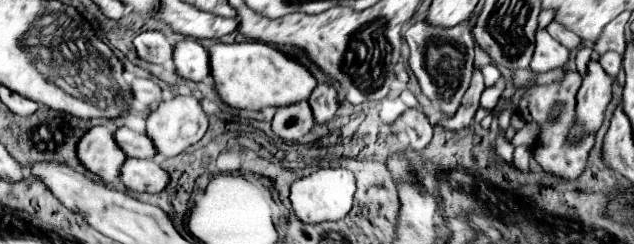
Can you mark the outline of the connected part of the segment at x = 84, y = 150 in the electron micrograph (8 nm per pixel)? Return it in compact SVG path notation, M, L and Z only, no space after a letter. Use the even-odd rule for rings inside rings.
M92 126L76 144L76 156L86 170L104 182L114 182L126 160L126 154L114 142L114 132L106 126Z

